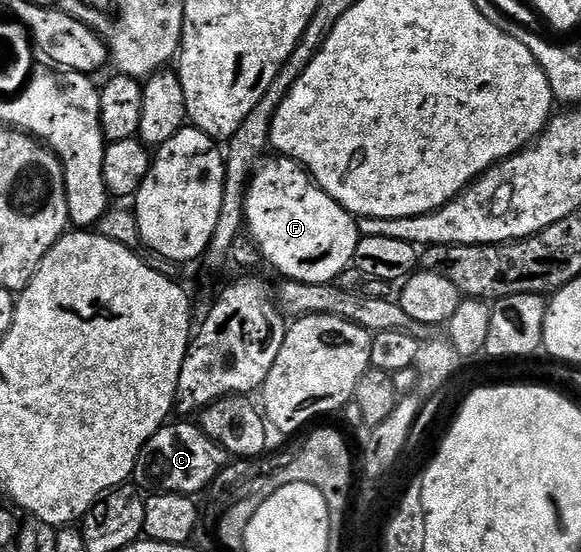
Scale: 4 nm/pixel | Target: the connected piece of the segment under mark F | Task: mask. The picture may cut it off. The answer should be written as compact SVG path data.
M282 157L274 158L260 162L247 184L243 211L246 234L255 242L260 256L266 262L268 259L283 274L284 280L334 284L339 274L352 266L355 258L361 238L356 216L343 208L336 199L329 197L329 193L322 191L300 163Z

